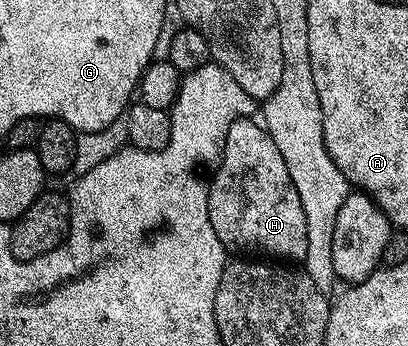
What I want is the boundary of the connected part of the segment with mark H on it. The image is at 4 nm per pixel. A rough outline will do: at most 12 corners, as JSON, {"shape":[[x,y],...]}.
{"shape":[[258,119],[229,126],[209,180],[224,248],[306,261],[281,150]]}

